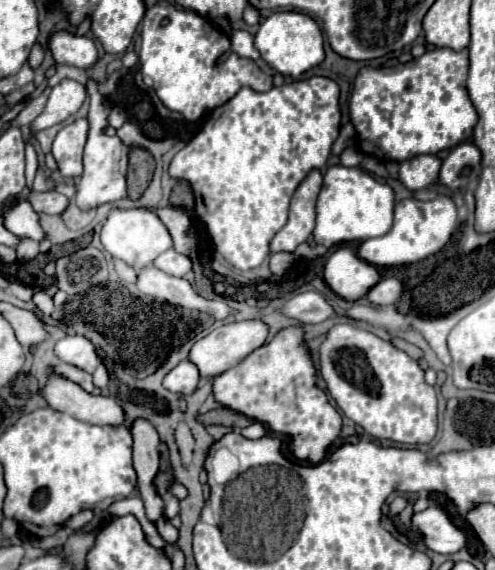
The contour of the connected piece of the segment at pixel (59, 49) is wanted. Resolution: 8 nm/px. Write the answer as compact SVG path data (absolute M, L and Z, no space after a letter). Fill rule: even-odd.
M68 30L52 32L48 38L48 46L54 60L62 64L90 68L98 60L96 44L88 36L76 36Z

